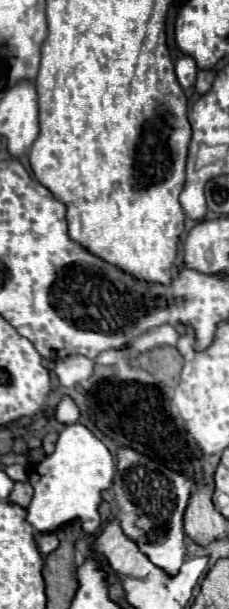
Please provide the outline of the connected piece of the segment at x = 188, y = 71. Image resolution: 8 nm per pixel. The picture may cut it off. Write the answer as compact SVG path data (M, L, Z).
M184 55L176 61L176 79L178 79L182 89L188 89L188 87L194 85L196 73L198 73L198 69L196 69L196 63L194 63L192 57Z

